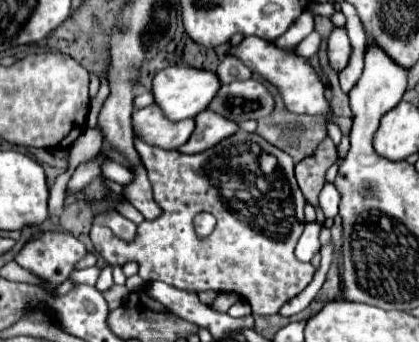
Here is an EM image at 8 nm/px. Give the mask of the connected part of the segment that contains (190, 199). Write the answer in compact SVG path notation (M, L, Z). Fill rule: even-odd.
M242 130L236 132L232 138L226 138L224 142L220 142L220 144L216 144L214 148L210 148L210 150L206 150L206 152L200 152L200 154L180 154L178 150L164 150L164 148L158 148L158 146L150 146L150 144L146 144L146 142L140 142L140 138L138 138L136 132L134 132L134 148L136 148L136 152L138 152L140 158L142 158L142 164L144 164L144 168L146 168L146 172L148 172L148 178L150 178L150 182L152 182L152 188L154 188L154 198L156 198L156 202L160 202L160 208L164 210L164 216L160 216L156 222L144 220L144 222L138 226L136 236L134 236L132 242L120 240L120 238L114 236L112 230L106 228L106 226L94 226L92 232L90 232L90 238L92 238L92 242L94 242L96 252L98 252L110 266L124 266L126 262L138 262L138 264L140 264L140 278L142 278L146 284L150 284L150 282L154 282L154 280L160 280L160 282L166 282L166 284L176 286L176 288L180 288L180 290L192 290L192 292L196 292L196 294L206 292L206 290L214 290L214 292L236 292L236 294L240 294L244 300L250 302L252 314L278 314L278 310L280 310L290 298L294 298L296 294L300 294L300 292L312 282L312 274L314 274L312 264L296 262L296 256L294 256L294 246L296 246L296 242L298 242L298 238L300 238L300 234L302 234L304 204L306 204L306 202L304 202L304 196L302 196L302 192L300 192L298 184L296 184L296 178L294 178L294 162L292 162L292 158L288 158L288 154L284 154L282 150L276 150L274 146L268 146L268 142L264 142L258 134L248 134L248 132L242 132ZM200 212L210 212L210 214L214 214L216 220L218 220L214 232L212 232L208 238L204 238L204 240L200 240L200 238L196 236L194 224L192 224L194 216L200 214Z

